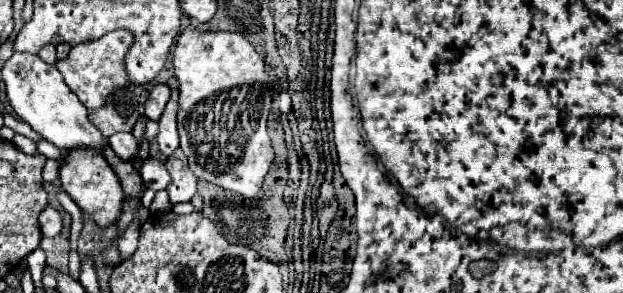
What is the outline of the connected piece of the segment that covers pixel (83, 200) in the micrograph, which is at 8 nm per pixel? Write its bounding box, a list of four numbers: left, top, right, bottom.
[60,149,124,227]

